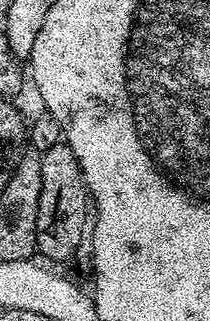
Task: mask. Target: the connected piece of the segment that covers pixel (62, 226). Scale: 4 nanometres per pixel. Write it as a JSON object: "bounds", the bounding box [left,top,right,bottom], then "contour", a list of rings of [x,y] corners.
{"bounds":[36,141,88,263],"contour":[[[64,141],[52,145],[46,151],[42,152],[40,161],[40,209],[36,213],[36,248],[37,254],[43,260],[55,259],[56,262],[62,263],[65,259],[70,259],[78,251],[78,246],[83,246],[84,240],[88,235],[88,192],[86,182],[82,176],[82,170],[78,164],[76,153]]]}

